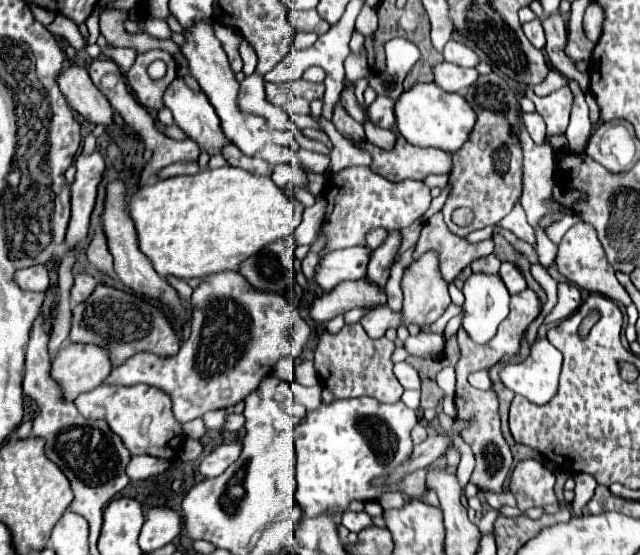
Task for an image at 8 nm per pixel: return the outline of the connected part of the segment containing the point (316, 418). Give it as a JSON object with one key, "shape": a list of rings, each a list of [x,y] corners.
{"shape":[[[356,397],[356,399],[334,399],[332,403],[320,403],[320,407],[306,413],[304,423],[296,427],[296,453],[298,461],[295,466],[296,492],[295,501],[304,509],[304,517],[314,517],[324,511],[332,511],[334,521],[340,523],[342,511],[350,501],[376,501],[386,489],[402,489],[410,499],[422,499],[426,493],[426,471],[414,471],[404,477],[400,483],[392,487],[374,487],[370,481],[380,475],[390,475],[412,451],[410,431],[418,423],[418,413],[408,409],[402,401],[384,405],[372,397]]]}

